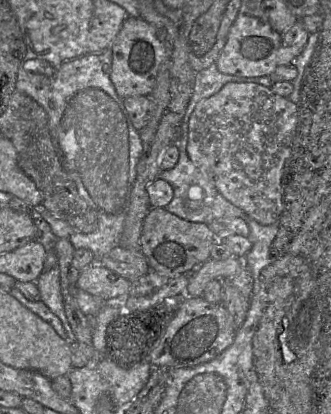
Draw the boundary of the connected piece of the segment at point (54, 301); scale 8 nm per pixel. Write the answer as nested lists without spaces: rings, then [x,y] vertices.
[[[58,266],[44,270],[36,280],[36,285],[40,300],[61,320],[65,331],[72,331],[64,311]]]

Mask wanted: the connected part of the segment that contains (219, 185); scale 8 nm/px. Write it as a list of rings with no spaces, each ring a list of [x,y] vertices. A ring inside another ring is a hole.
[[[229,82],[225,84],[220,91],[209,98],[198,102],[191,113],[188,121],[188,141],[187,154],[193,164],[207,176],[214,184],[217,191],[230,203],[245,212],[249,217],[261,225],[272,225],[278,223],[279,217],[283,212],[283,194],[282,194],[282,174],[285,161],[290,155],[291,141],[297,124],[297,105],[289,98],[281,97],[271,91],[270,88],[255,83]]]

